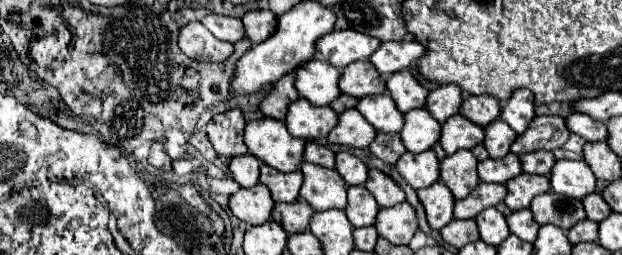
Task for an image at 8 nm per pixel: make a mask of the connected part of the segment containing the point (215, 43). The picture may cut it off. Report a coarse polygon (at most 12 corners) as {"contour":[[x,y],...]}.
{"contour":[[200,22],[182,28],[178,46],[200,62],[224,62],[232,42],[218,40]]}

